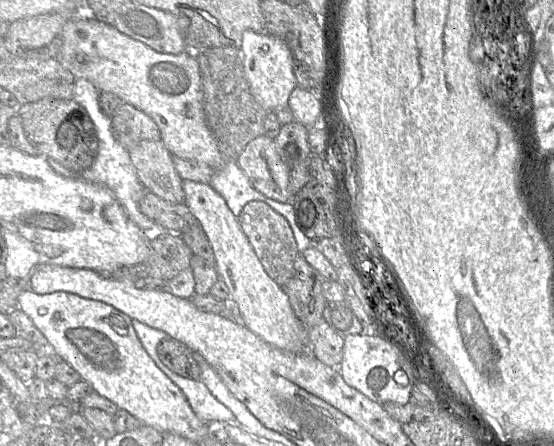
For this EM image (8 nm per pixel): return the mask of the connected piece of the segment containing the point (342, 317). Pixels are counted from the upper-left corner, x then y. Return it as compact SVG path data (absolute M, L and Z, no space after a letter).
M347 300L327 302L323 319L340 336L364 333L364 327L358 320Z

